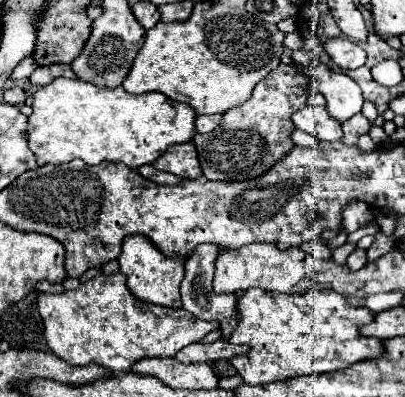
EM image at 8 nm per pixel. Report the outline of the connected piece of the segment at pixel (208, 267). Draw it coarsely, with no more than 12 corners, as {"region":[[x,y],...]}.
{"region":[[216,246],[186,260],[182,308],[220,322],[222,338],[238,326],[236,294],[214,294]]}

